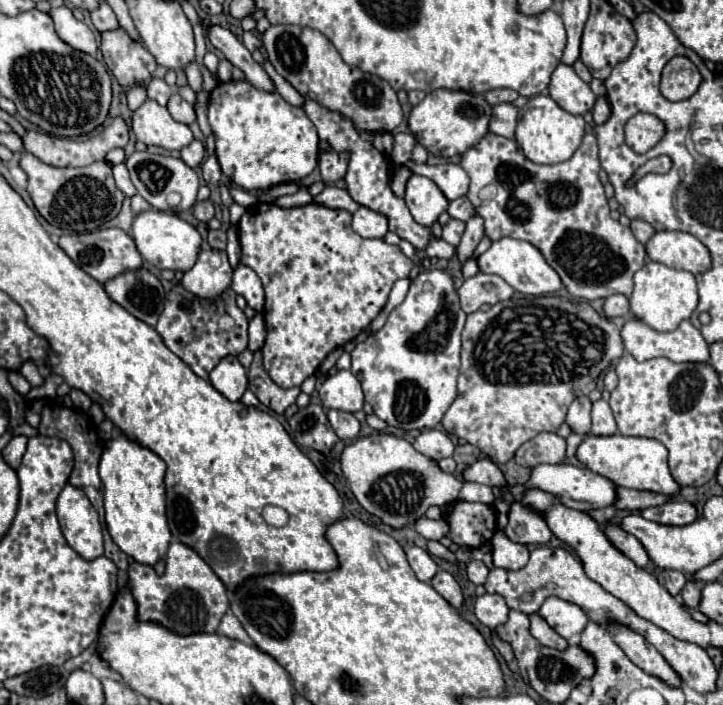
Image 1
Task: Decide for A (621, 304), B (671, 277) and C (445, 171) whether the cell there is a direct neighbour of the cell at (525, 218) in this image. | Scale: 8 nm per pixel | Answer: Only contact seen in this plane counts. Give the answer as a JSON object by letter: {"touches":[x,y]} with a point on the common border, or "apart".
{"A":{"touches":[617,293]},"B":{"touches":[633,276]},"C":{"touches":[467,175]}}

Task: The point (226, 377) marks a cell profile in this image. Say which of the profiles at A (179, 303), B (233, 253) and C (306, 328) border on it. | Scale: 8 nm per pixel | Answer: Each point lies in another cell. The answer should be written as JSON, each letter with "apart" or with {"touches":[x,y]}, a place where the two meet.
{"A":{"touches":[219,361]},"B":"apart","C":"apart"}

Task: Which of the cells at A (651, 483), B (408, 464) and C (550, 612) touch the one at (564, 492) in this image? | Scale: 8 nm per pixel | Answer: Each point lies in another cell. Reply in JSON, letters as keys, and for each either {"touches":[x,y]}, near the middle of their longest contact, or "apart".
{"A":{"touches":[599,473]},"B":"apart","C":"apart"}

